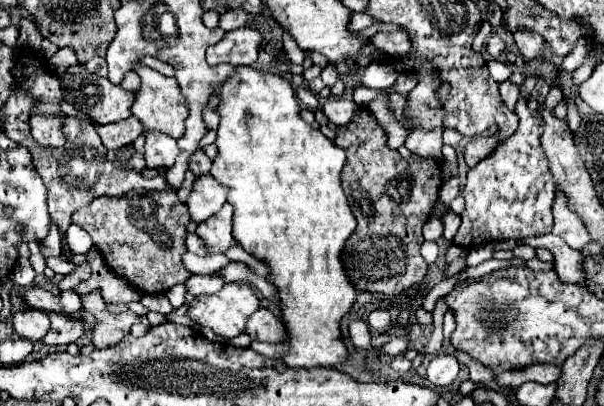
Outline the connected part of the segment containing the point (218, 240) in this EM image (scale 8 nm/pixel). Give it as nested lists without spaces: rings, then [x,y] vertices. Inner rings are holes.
[[[225,203],[219,213],[197,225],[197,235],[207,243],[209,253],[225,253],[235,243],[231,233],[231,211],[231,205]]]

